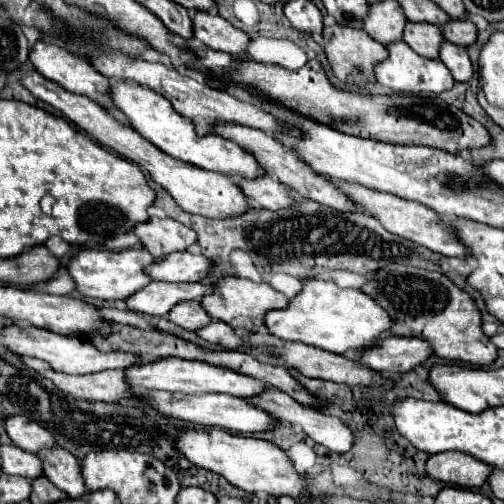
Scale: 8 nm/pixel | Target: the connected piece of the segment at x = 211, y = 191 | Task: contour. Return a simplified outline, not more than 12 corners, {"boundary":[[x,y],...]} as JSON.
{"boundary":[[31,71],[21,83],[77,127],[145,167],[207,219],[251,209],[239,185],[173,159],[95,101]]}

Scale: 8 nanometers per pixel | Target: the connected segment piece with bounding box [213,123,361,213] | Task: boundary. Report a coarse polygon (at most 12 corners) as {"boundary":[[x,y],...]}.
{"boundary":[[213,131],[247,147],[261,167],[301,197],[335,211],[361,211],[327,175],[263,131]]}

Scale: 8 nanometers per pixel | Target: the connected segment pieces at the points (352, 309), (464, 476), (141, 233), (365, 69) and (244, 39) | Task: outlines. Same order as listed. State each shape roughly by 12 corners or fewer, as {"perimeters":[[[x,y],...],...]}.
{"perimeters":[[[309,279],[271,335],[337,355],[371,349],[393,321],[369,295]],[[461,451],[429,457],[435,481],[483,487],[493,467]],[[151,217],[133,231],[155,259],[185,251],[197,233]],[[323,27],[323,47],[339,81],[373,83],[385,45],[363,29]],[[195,11],[193,33],[211,49],[243,55],[251,41],[223,17]]]}

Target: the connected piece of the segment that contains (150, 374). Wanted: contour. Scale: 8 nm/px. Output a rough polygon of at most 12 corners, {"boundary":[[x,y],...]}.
{"boundary":[[195,359],[125,369],[139,391],[255,397],[269,385]]}

